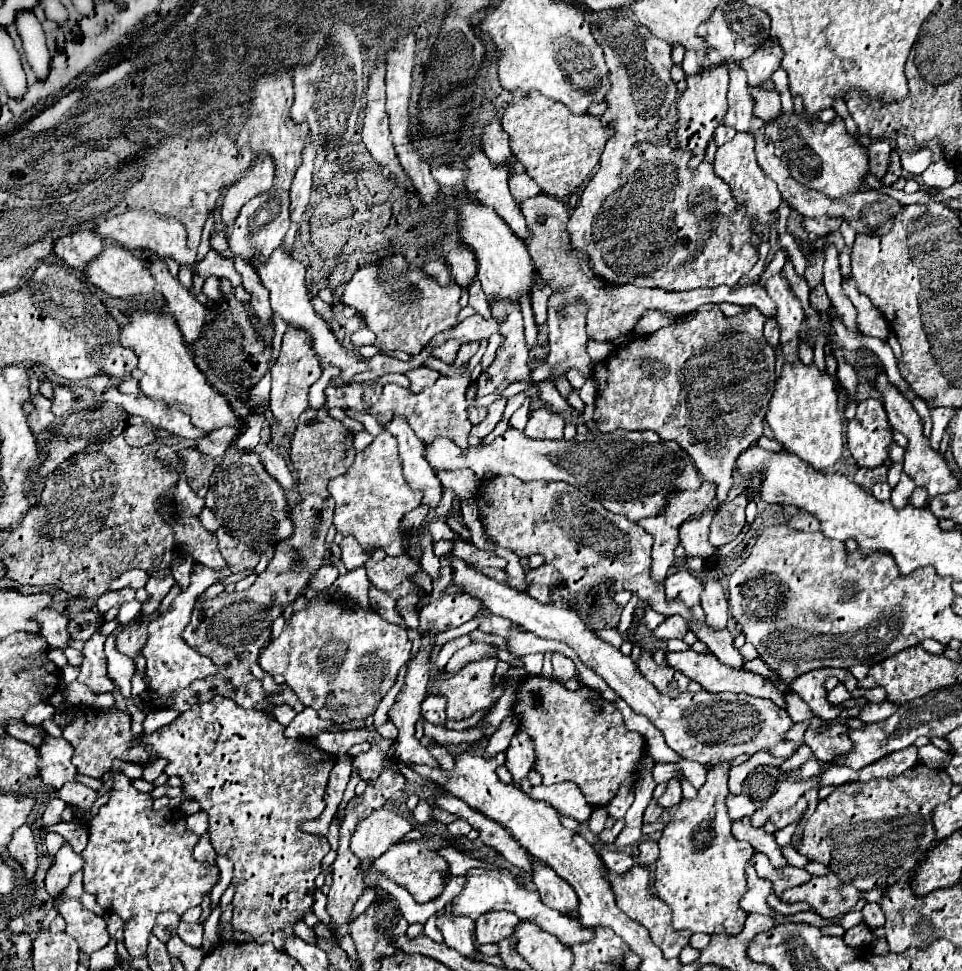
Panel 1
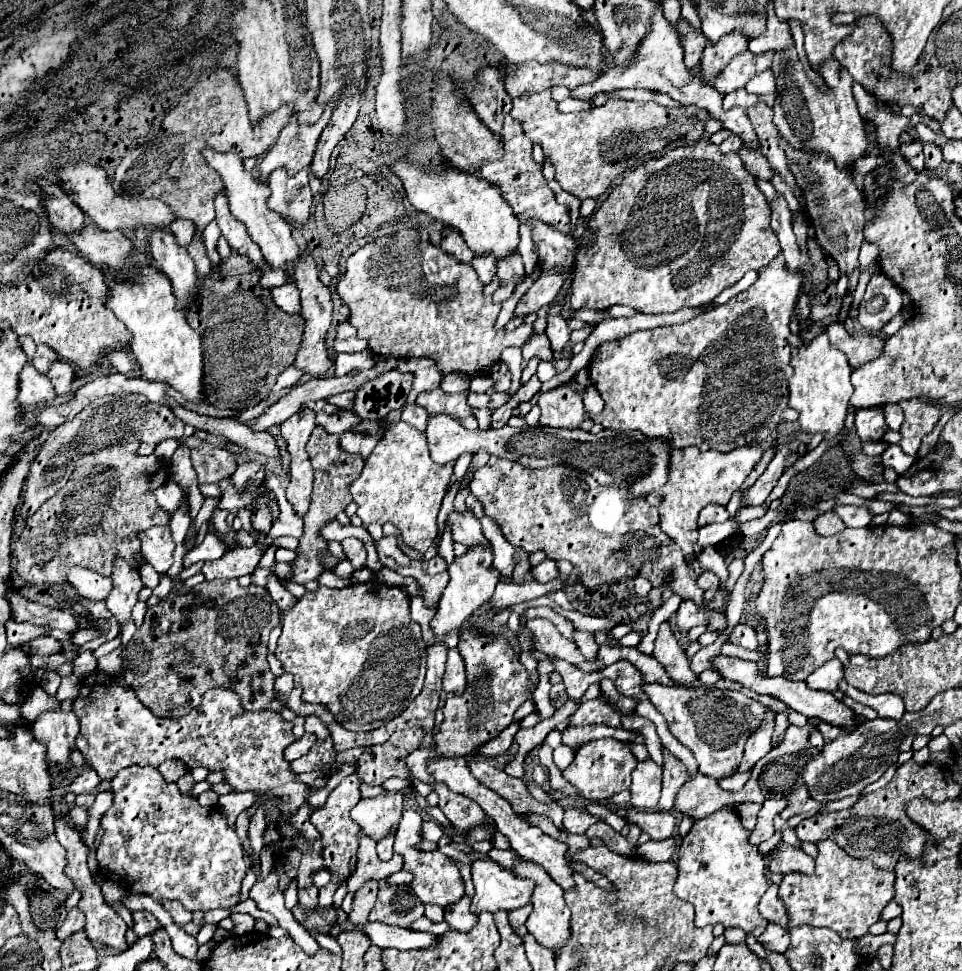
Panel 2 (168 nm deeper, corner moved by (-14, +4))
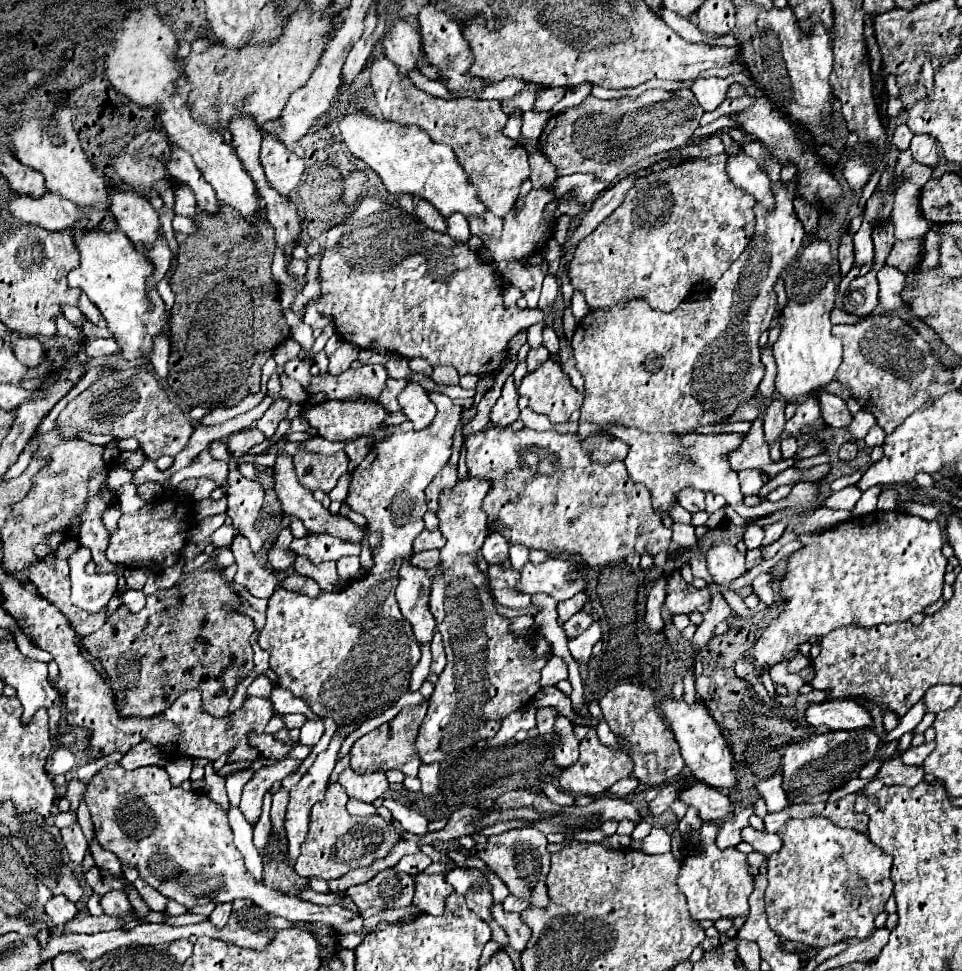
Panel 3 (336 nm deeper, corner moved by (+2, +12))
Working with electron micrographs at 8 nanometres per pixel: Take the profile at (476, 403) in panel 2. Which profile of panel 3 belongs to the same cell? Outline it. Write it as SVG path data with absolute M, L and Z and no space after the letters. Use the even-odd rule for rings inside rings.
M434 366L430 378L436 384L458 384L460 376L456 374L456 370L452 370L452 366Z

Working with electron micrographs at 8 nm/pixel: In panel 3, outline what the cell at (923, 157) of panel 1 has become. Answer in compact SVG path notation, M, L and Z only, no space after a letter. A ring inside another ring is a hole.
M922 134L922 136L914 136L912 144L910 144L910 152L914 162L936 168L940 156L938 156L938 148L936 148L936 140L930 134Z

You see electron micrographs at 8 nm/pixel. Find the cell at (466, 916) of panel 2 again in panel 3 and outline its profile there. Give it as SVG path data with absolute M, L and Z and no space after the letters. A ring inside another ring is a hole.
M420 874L416 876L414 906L426 914L442 914L446 898L452 894L452 886L444 880L444 874Z

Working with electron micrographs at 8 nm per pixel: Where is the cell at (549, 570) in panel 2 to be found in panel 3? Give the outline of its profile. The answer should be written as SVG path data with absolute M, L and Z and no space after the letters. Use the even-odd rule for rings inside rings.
M510 544L510 562L514 570L522 570L522 566L528 562L528 548L520 546L520 544Z

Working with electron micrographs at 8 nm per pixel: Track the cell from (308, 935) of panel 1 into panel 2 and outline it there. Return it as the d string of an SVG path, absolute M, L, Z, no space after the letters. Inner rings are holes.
M312 886L312 890L308 888L308 890L304 890L300 896L298 896L298 906L302 908L302 910L314 910L316 908L316 904L318 904L318 888L316 886Z

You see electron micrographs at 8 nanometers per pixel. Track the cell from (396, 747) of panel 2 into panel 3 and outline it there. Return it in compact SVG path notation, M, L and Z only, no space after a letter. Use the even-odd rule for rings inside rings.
M424 698L422 704L414 704L414 706L402 708L400 714L398 714L394 720L390 720L388 724L382 724L378 730L374 730L374 732L362 736L360 740L356 740L356 744L354 744L352 750L350 750L350 756L352 756L350 766L352 766L356 772L398 768L398 770L402 770L406 776L416 776L422 762L420 762L420 756L416 754L414 740L416 740L420 722L422 722L422 718L424 718L424 714L426 714L428 700L430 700L430 698Z

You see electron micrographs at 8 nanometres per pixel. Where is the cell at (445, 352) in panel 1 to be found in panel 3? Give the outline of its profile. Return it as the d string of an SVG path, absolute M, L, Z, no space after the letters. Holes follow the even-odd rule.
M364 198L358 208L344 218L342 222L338 222L336 226L332 226L328 230L328 240L326 240L326 248L322 254L322 262L320 262L320 288L322 294L318 298L318 312L320 314L328 314L334 318L336 322L336 332L346 340L352 342L364 350L390 350L396 352L404 358L414 358L414 356L422 356L430 362L430 366L438 366L438 364L450 364L458 370L460 376L464 374L492 374L496 372L504 358L508 356L508 342L514 334L518 334L520 330L526 330L528 326L546 320L546 314L538 308L534 310L520 310L520 308L504 308L504 300L502 300L502 274L490 264L484 262L480 258L480 254L472 252L466 244L462 242L452 242L452 238L448 234L436 234L434 230L428 230L414 214L408 214L404 208L400 206L392 206L392 204L384 204L378 198Z

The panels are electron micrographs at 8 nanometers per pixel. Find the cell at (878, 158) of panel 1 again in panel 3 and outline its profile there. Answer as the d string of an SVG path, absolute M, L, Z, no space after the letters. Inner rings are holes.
M902 124L902 126L898 126L896 132L892 134L892 140L890 140L890 142L892 142L898 150L908 150L912 136L914 136L912 130L910 130L906 124Z

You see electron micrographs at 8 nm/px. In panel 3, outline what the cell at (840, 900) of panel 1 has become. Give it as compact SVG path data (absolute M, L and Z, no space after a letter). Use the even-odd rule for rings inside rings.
M824 816L788 820L776 834L782 838L782 848L768 860L766 912L770 928L782 940L796 940L814 948L826 948L848 938L866 940L876 930L874 920L880 912L884 912L894 890L890 880L892 858L872 844L866 834L840 828Z

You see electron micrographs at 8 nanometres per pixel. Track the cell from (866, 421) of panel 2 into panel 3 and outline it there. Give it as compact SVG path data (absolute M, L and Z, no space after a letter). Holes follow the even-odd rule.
M824 390L818 392L818 402L820 402L820 410L822 410L822 418L826 420L828 426L832 428L844 428L850 424L850 412L846 408L846 402L836 396L836 394L828 394Z

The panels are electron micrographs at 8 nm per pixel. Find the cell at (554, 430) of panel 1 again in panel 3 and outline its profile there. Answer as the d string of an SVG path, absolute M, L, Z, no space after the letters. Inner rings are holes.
M546 360L528 372L518 388L520 396L530 398L534 412L546 414L552 422L568 422L570 414L582 406L584 396L570 384L558 362Z

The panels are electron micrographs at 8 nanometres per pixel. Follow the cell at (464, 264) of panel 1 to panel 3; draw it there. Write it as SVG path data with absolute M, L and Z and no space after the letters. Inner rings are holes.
M414 198L414 214L432 230L436 232L446 232L446 222L444 216L428 202L424 202L424 198Z

